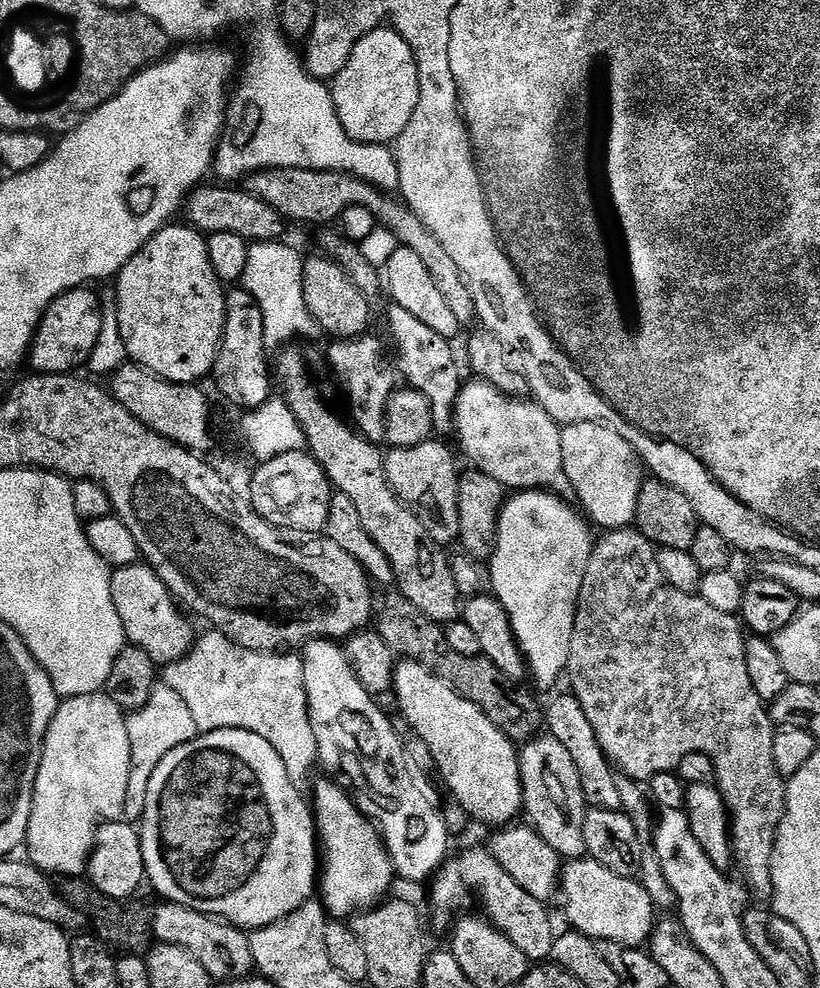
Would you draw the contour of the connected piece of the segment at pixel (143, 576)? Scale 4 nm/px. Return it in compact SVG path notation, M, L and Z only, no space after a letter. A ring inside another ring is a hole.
M137 562L115 569L110 594L114 598L114 610L118 610L118 618L122 618L125 641L133 648L146 650L156 665L173 664L192 649L194 635L191 622L183 616L185 613L172 591L147 563Z

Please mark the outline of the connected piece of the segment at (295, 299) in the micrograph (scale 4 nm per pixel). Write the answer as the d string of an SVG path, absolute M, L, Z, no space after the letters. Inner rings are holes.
M256 242L249 247L246 274L242 287L262 306L262 322L266 322L266 342L269 349L299 341L299 336L321 335L320 327L314 322L302 294L302 274L305 257L299 256L285 242Z

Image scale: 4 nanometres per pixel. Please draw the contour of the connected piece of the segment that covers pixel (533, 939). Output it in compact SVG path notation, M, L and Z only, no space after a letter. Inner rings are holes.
M487 847L468 848L457 856L449 855L436 871L431 884L434 927L451 929L457 917L465 911L464 904L470 903L472 896L476 896L480 903L479 911L499 932L506 934L506 938L510 938L510 942L514 942L522 954L526 954L529 962L544 962L551 957L557 933L552 932L549 905L526 894L526 890L522 890L522 886L518 886L518 882L514 882L514 878L510 878L502 866L498 866Z

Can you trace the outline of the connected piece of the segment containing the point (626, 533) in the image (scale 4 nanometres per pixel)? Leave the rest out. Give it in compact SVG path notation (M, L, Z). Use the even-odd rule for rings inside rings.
M629 526L624 528L614 529L612 531L605 531L604 537L597 539L592 545L592 553L590 554L590 562L586 566L586 578L582 578L582 590L578 598L578 606L576 607L576 617L574 618L574 638L570 638L570 658L568 659L568 666L566 669L566 684L570 687L571 695L578 698L578 702L582 702L582 710L586 710L586 718L590 718L590 726L594 726L594 734L598 734L598 742L602 746L602 750L610 758L617 758L616 756L652 756L656 752L656 744L672 744L672 748L676 754L683 754L685 752L701 752L706 754L714 762L714 770L716 771L716 787L720 789L722 798L728 807L728 818L732 825L732 851L734 853L734 864L740 872L744 875L744 880L748 883L748 888L756 896L764 896L764 898L771 897L772 894L772 851L774 850L774 842L776 841L776 831L784 817L784 807L786 806L786 794L788 793L786 787L785 777L781 776L778 766L774 766L774 738L777 734L777 729L774 727L769 709L758 698L754 686L750 683L750 674L746 670L746 646L744 645L746 639L745 629L742 627L741 621L737 619L731 612L723 612L722 610L714 610L714 606L710 606L710 602L706 602L698 594L690 592L683 592L682 590L674 590L674 586L665 584L664 575L662 574L662 566L658 566L656 553L658 551L655 544L649 542L641 532L636 531L635 527Z

